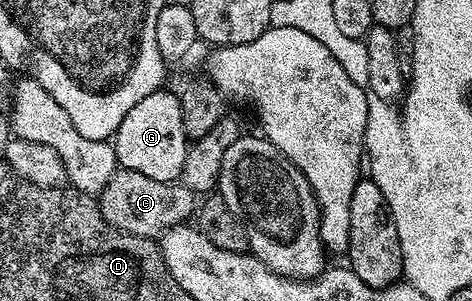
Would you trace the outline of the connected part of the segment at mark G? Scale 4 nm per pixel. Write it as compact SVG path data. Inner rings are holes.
M169 89L148 93L144 101L132 105L124 121L112 136L118 167L132 173L144 173L152 181L181 180L188 140L184 133L184 117L180 117L180 98Z

